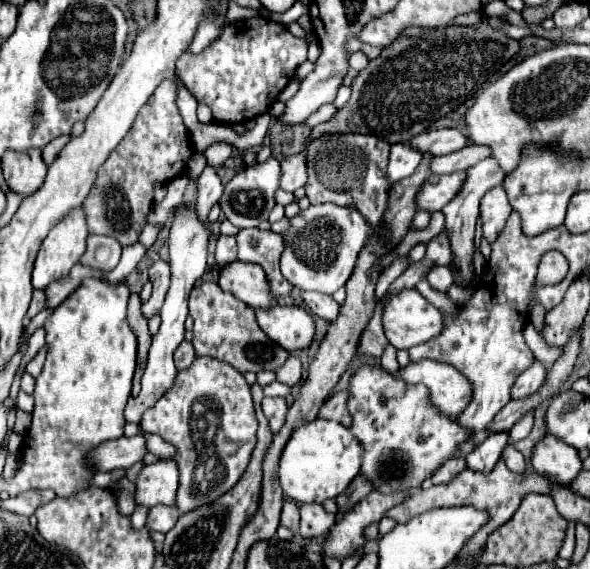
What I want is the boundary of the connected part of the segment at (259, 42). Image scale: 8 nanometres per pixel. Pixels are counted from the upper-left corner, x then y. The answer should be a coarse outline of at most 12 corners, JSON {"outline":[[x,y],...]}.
{"outline":[[256,16],[176,72],[216,122],[270,110],[308,44]]}

